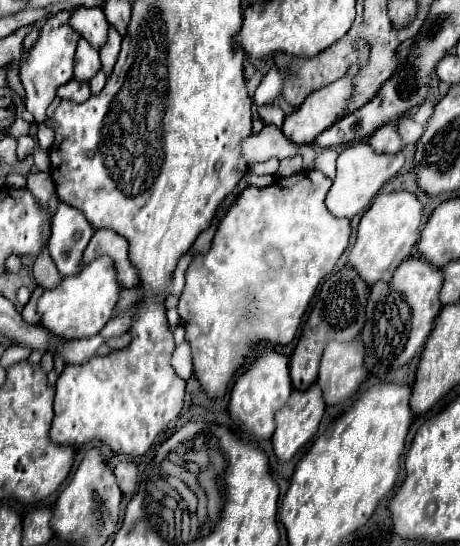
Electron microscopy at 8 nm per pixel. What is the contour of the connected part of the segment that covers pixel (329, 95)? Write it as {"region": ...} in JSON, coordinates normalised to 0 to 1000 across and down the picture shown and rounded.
{"region":[[[761,125],[752,143],[678,168],[639,209],[617,216],[617,249],[639,264],[674,264],[696,242],[717,234],[743,212],[752,183],[761,179],[765,136],[770,125]]]}

